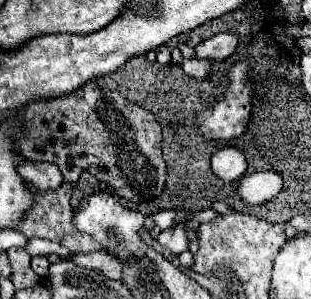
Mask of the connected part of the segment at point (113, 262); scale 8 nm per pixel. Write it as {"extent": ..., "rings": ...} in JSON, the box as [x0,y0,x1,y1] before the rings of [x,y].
{"extent":[82,250,124,280],"rings":[[[106,250],[90,252],[90,254],[86,254],[82,258],[82,262],[84,262],[86,268],[98,270],[98,272],[102,272],[104,276],[108,276],[112,280],[120,280],[122,278],[122,266],[124,266],[124,262],[118,256],[106,252]]]}

